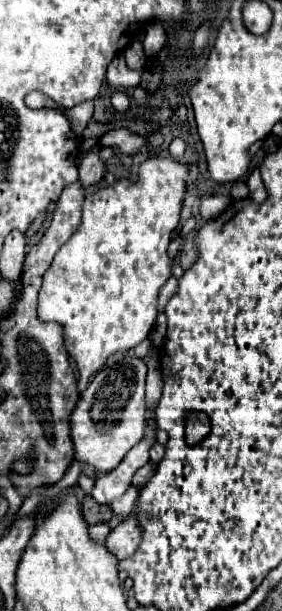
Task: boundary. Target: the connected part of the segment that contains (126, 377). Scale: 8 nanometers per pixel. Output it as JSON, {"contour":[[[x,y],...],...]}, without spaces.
{"contour":[[[129,351],[123,357],[123,361],[115,365],[107,365],[93,377],[89,387],[81,393],[77,407],[73,409],[73,417],[71,417],[71,439],[75,445],[77,461],[89,463],[101,473],[113,471],[123,461],[125,453],[143,439],[143,433],[145,433],[145,375],[147,375],[147,365],[143,363],[143,359],[135,357]]]}

